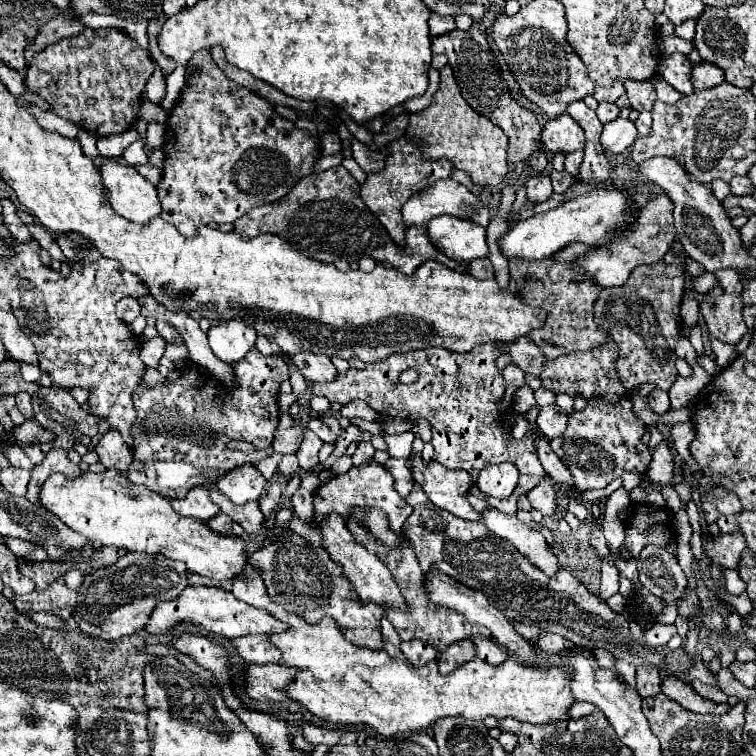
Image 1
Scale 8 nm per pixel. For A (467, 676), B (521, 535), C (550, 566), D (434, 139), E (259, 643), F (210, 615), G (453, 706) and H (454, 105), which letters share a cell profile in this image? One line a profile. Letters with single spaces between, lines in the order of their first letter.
A G
B C
D H
E
F

